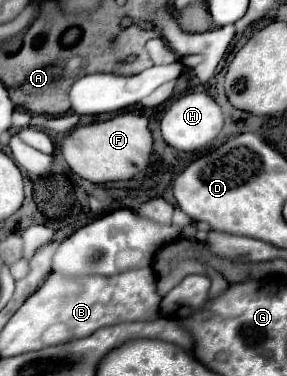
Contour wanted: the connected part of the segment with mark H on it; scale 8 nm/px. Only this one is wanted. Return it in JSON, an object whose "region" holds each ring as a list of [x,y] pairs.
{"region":[[[207,92],[185,94],[179,100],[173,100],[161,118],[161,134],[165,142],[181,152],[195,152],[211,144],[223,128],[223,112],[217,102]]]}

